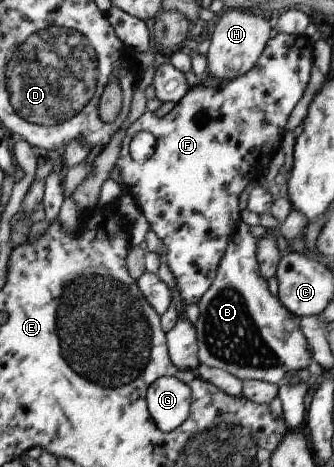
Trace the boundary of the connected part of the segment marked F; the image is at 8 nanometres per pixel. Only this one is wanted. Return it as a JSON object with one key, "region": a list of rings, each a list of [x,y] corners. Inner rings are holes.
{"region":[[[276,33],[275,36],[269,38],[262,49],[262,52],[258,55],[256,62],[253,62],[252,68],[247,73],[239,74],[237,77],[231,79],[217,79],[208,74],[204,78],[202,83],[198,83],[188,87],[186,94],[178,102],[174,103],[173,108],[162,118],[154,116],[153,112],[142,113],[126,130],[121,142],[120,156],[116,160],[115,166],[120,170],[122,174],[122,180],[125,184],[124,189],[130,196],[135,198],[137,205],[139,206],[142,216],[149,223],[149,230],[152,230],[154,234],[160,239],[162,245],[166,246],[166,262],[167,266],[175,281],[175,286],[178,289],[179,297],[181,298],[181,305],[183,310],[181,315],[184,315],[184,307],[187,304],[197,304],[198,299],[206,292],[208,285],[211,284],[214,278],[217,264],[221,259],[222,253],[226,250],[230,236],[234,232],[234,226],[240,220],[240,211],[238,210],[238,195],[246,184],[254,179],[261,180],[263,174],[263,163],[266,163],[268,159],[280,149],[280,140],[285,132],[285,126],[288,120],[290,120],[290,111],[294,108],[294,105],[302,98],[305,88],[309,81],[309,72],[312,64],[312,46],[313,42],[310,41],[305,35],[289,35],[286,33]],[[136,132],[150,132],[154,136],[155,147],[153,154],[143,161],[134,161],[128,153],[128,142],[132,140],[132,136]]]}

